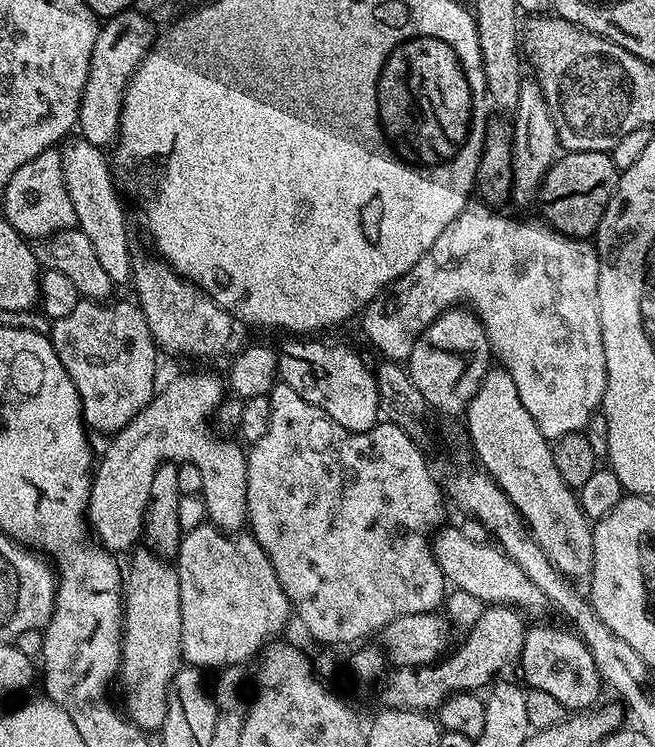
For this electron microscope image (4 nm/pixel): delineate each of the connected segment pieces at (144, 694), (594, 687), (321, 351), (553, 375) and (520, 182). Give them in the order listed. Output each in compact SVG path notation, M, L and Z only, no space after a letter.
M137 547L131 556L132 565L126 568L122 580L122 635L118 673L120 696L124 699L122 712L140 728L158 730L166 718L168 687L172 684L174 674L182 667L182 620L178 594L180 574L165 557L156 555L147 547Z
M552 624L529 627L518 659L519 666L524 671L523 683L528 688L542 690L558 698L565 710L587 710L601 699L602 681L594 666L594 658L575 631L567 632Z
M292 338L288 345L279 349L276 361L280 367L278 376L286 386L290 386L297 394L302 394L310 406L318 406L338 426L351 432L370 430L381 419L379 410L379 390L376 385L373 369L352 348L344 344L323 344L320 338Z
M469 206L462 214L458 214L458 218L454 218L454 222L450 222L450 226L446 226L446 230L442 230L442 234L438 234L434 246L430 246L430 250L426 250L426 254L422 254L422 258L418 258L418 262L414 262L414 266L410 266L410 270L406 270L406 274L399 276L393 284L389 284L380 295L371 300L362 313L364 336L381 352L379 355L383 359L404 362L407 361L410 350L414 350L414 342L418 342L420 335L428 329L428 325L433 324L446 310L467 306L482 322L482 326L486 330L486 338L492 347L493 357L498 361L499 367L506 369L510 378L514 380L514 386L518 388L518 398L522 398L522 406L526 406L530 418L534 418L538 430L542 430L546 439L554 442L566 434L583 432L588 427L590 418L597 415L598 409L603 405L606 390L606 354L602 350L602 324L598 318L600 259L596 254L596 249L587 239L576 240L572 236L562 235L561 232L553 232L543 223L523 224L520 220L499 216L496 213L499 211L479 207Z
M526 78L520 83L520 93L518 94L518 106L514 113L516 119L516 128L511 129L512 133L512 190L511 199L517 200L520 204L528 204L537 199L540 191L540 183L543 182L545 174L552 168L552 164L558 158L561 151L560 140L556 136L556 127L552 121L550 110L544 101L544 95L540 92L540 85L535 79Z

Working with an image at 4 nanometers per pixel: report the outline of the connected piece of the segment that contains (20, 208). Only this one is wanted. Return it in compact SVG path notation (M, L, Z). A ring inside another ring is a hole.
M47 148L42 154L38 154L38 158L30 158L26 166L18 166L18 170L14 170L14 174L8 179L2 200L2 214L10 222L10 226L14 226L14 230L18 230L25 238L53 236L64 228L76 227L74 202L70 202L60 154L56 148Z

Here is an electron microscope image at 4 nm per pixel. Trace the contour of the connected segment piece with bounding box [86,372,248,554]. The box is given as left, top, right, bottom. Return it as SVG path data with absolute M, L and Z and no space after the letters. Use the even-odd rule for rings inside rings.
M192 372L189 376L176 376L168 385L161 387L152 401L140 411L123 428L107 441L102 455L94 468L92 489L88 499L86 520L101 545L113 554L127 553L141 539L144 526L144 507L148 504L148 483L154 479L154 470L160 464L173 463L177 466L192 463L202 474L202 499L211 523L221 532L236 534L240 527L248 524L248 503L246 502L246 486L248 485L248 457L239 443L231 444L212 433L208 425L208 416L216 412L216 407L226 396L226 384L212 372Z

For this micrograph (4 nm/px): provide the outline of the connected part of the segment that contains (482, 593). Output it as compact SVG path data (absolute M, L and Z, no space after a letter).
M444 526L431 537L432 557L438 562L445 581L452 588L466 590L466 594L474 594L484 605L508 605L527 614L529 617L540 616L549 611L550 605L546 594L522 574L522 570L492 542L481 542L466 538L459 527Z

